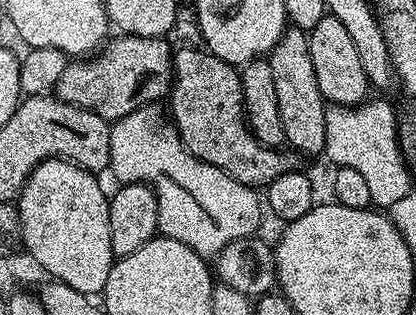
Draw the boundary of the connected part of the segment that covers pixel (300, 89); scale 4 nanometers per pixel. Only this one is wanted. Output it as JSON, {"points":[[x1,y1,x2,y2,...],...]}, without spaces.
{"points":[[287,26,286,32,276,41,269,53,268,61,272,65,272,77,276,84,276,98,280,104,280,122,284,125,284,137,287,144,299,156,319,155,326,150,324,137,324,117,328,106,316,85,316,68,312,65,310,37,299,27]]}

